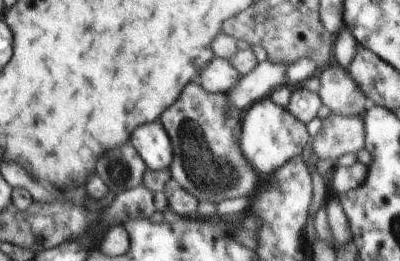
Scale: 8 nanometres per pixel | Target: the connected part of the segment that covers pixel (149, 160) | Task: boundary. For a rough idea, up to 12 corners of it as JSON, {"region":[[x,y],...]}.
{"region":[[159,120],[140,125],[129,141],[148,169],[173,163],[173,141]]}

